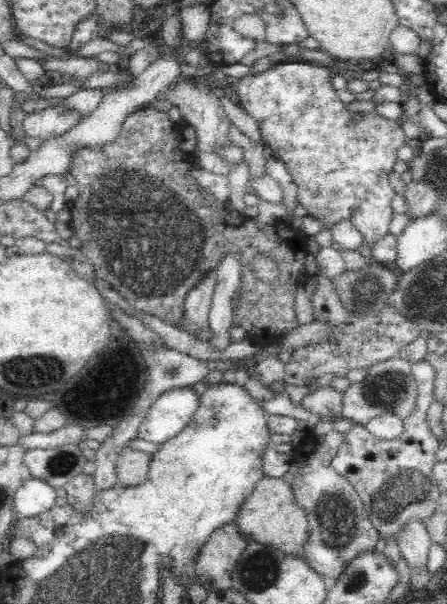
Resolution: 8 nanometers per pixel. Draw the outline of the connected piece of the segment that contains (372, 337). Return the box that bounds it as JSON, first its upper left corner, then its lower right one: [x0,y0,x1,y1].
[284,273,422,385]

